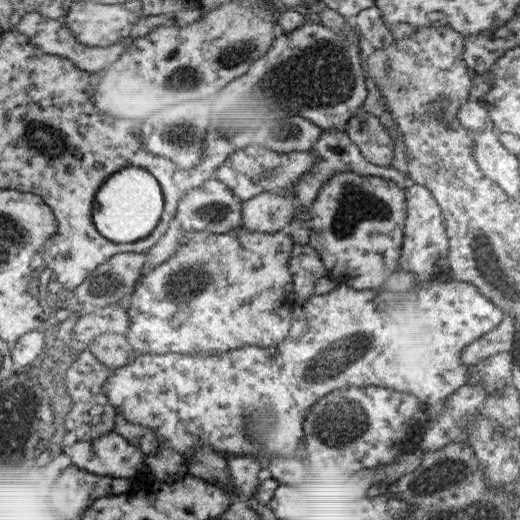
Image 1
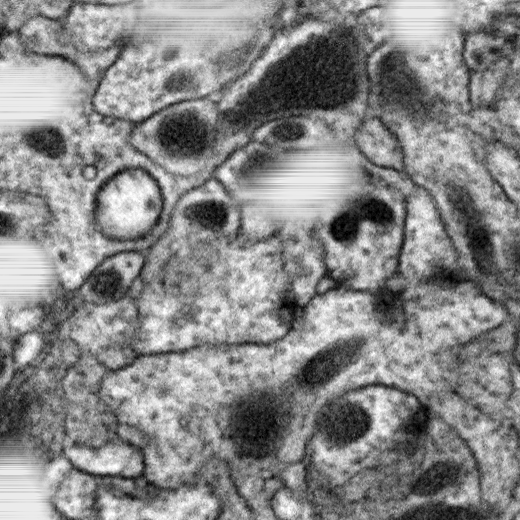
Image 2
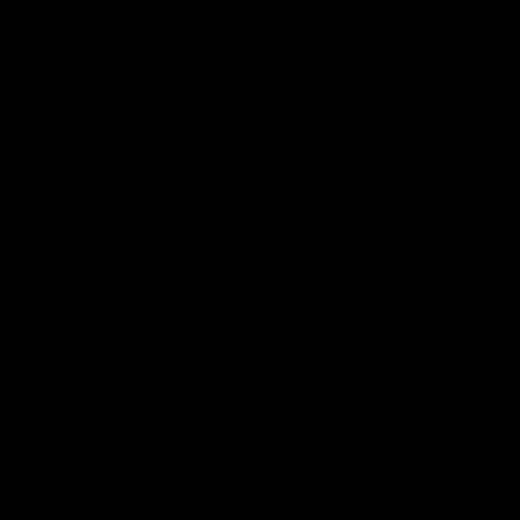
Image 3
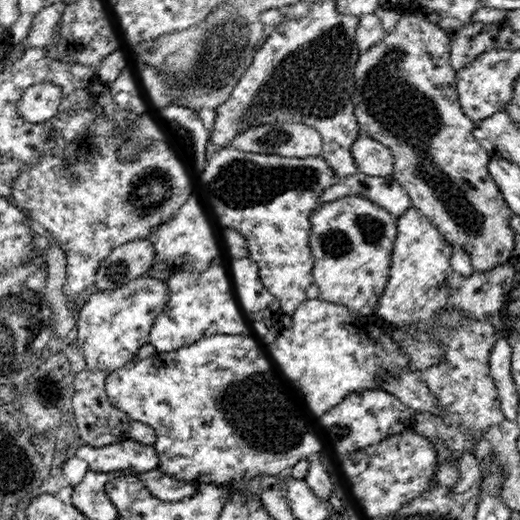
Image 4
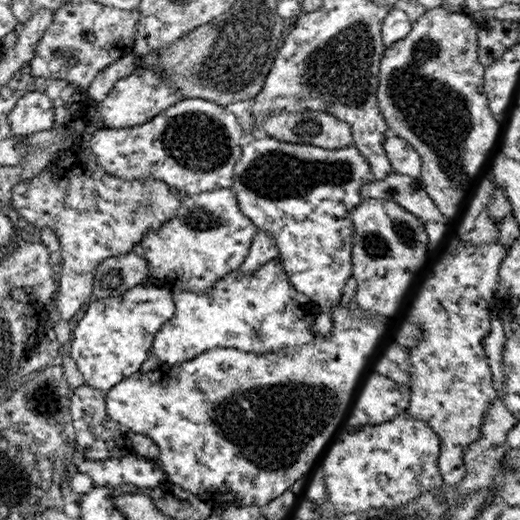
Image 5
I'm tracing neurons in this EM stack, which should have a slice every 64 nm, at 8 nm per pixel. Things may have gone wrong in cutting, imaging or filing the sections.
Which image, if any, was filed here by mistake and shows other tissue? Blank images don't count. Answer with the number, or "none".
none

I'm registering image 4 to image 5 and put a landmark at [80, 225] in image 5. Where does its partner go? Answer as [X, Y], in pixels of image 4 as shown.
[84, 216]

